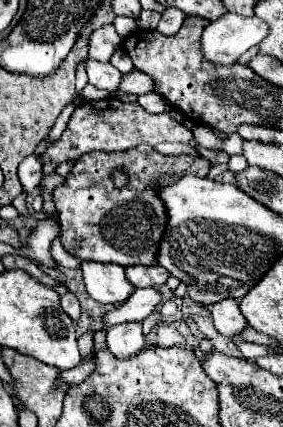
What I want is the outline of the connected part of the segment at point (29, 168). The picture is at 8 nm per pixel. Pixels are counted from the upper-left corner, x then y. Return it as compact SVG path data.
M32 152L28 158L24 158L20 162L18 176L20 176L20 182L22 182L24 190L32 192L42 180L42 160L40 160L40 156Z

